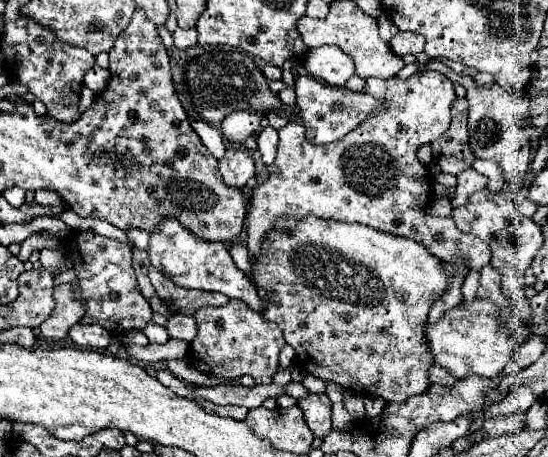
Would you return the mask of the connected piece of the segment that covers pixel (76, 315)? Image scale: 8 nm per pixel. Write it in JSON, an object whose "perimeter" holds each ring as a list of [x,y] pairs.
{"perimeter":[[[69,284],[55,288],[55,302],[57,302],[57,306],[55,306],[53,314],[39,326],[39,330],[45,338],[61,340],[67,336],[69,328],[81,320],[85,306],[81,300],[75,298]]]}

